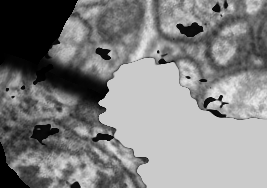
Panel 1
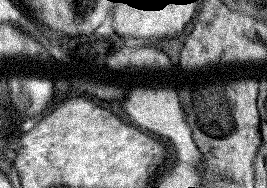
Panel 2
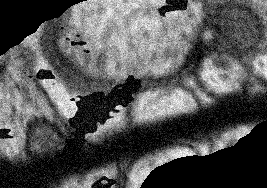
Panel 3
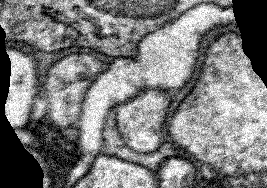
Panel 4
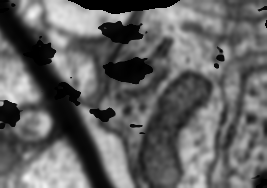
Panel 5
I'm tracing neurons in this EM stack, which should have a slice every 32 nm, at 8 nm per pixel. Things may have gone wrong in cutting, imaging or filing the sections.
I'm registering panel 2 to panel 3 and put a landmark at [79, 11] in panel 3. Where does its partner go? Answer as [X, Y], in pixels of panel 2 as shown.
[130, 176]

